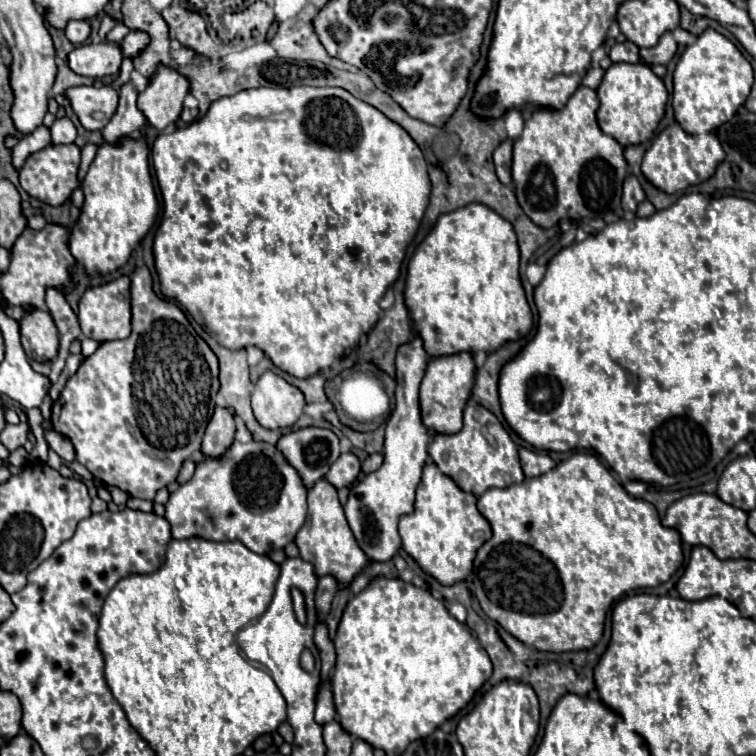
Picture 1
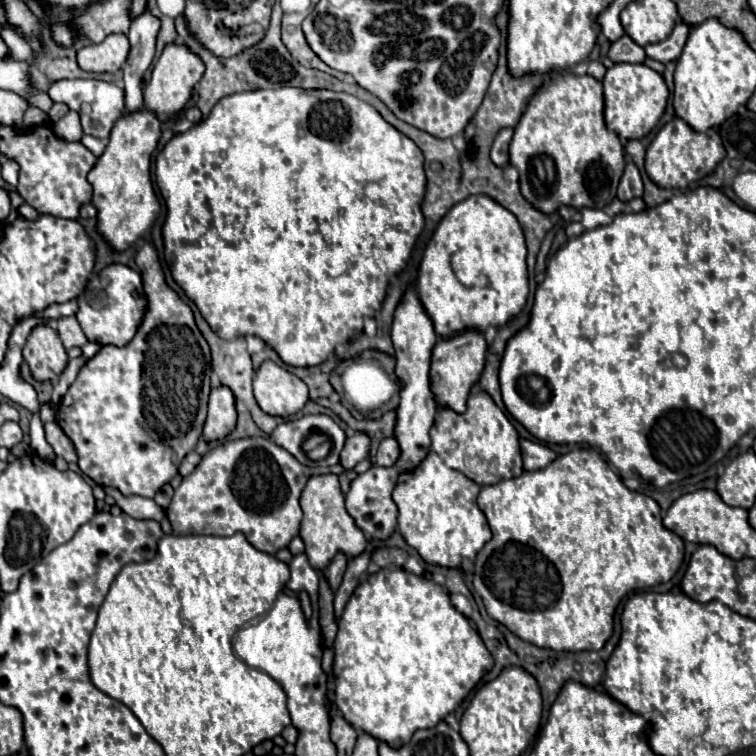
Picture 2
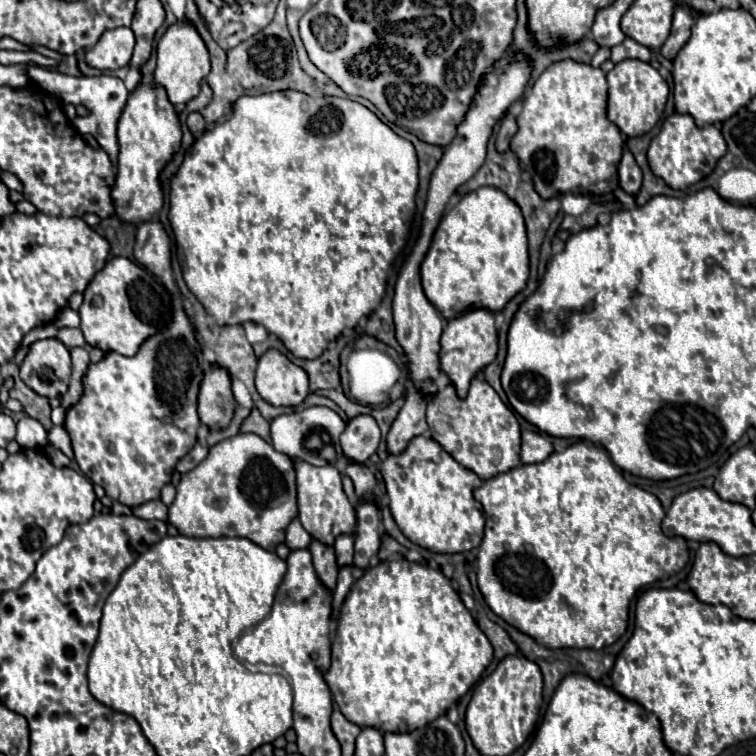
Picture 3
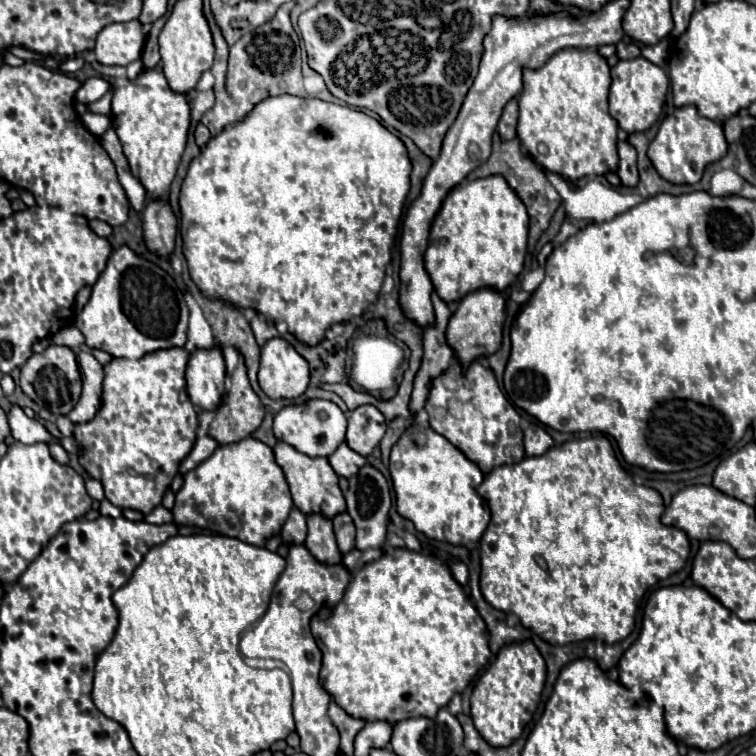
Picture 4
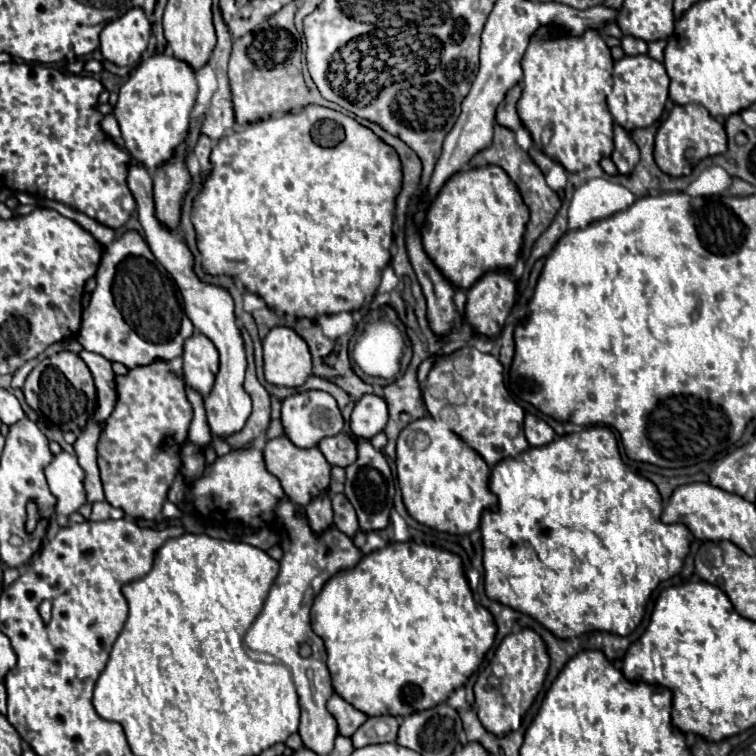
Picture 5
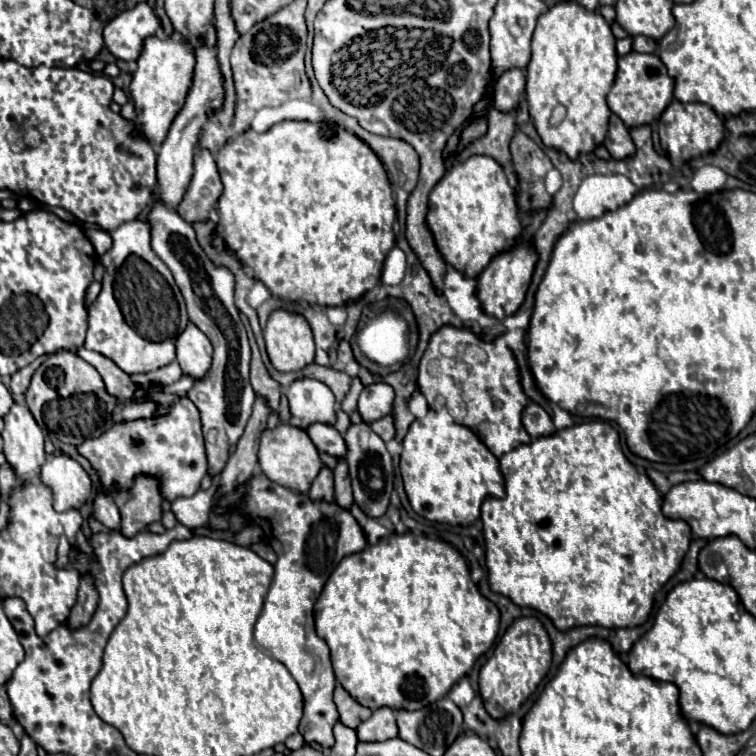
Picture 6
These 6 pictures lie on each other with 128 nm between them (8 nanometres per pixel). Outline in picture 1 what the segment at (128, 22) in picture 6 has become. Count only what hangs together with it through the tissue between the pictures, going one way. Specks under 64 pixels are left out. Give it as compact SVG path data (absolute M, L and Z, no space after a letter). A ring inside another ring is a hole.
M114 42L76 46L70 52L68 62L70 62L70 68L82 76L92 76L92 78L112 76L120 72L122 48Z

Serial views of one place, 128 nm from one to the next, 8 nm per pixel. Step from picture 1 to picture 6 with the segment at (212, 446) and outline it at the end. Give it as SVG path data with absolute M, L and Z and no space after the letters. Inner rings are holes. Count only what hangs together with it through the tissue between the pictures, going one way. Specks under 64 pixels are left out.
M188 322L188 328L184 328L176 340L176 356L184 374L204 378L212 362L212 344L208 344L208 336L204 336L196 324Z

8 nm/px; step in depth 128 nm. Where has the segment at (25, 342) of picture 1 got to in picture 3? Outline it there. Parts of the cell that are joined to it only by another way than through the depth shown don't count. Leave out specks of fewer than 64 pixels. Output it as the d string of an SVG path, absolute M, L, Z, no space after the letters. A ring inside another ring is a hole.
M56 338L34 342L20 366L22 382L36 394L46 398L58 398L66 394L70 374L72 374L70 352Z

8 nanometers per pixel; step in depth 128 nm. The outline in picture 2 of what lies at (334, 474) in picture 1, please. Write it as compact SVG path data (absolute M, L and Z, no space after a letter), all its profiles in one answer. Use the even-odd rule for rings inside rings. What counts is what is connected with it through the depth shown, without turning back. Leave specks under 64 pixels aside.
M354 432L346 438L346 444L340 452L340 464L346 470L352 470L358 462L368 458L370 454L370 436L366 432Z

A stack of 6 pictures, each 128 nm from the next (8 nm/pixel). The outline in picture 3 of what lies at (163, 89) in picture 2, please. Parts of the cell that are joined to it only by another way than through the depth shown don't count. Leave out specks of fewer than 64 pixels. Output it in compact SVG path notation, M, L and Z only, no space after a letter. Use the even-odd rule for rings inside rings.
M186 18L182 22L174 22L172 26L168 26L168 30L158 40L156 50L158 50L158 66L154 72L154 80L156 84L166 88L170 102L178 106L198 96L200 82L210 72L210 54L208 54L204 40L196 32L196 26Z

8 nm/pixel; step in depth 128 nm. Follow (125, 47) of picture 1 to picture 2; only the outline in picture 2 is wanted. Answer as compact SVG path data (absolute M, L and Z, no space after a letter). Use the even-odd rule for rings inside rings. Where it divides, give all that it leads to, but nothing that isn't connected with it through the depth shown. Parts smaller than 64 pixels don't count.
M144 10L140 16L132 20L128 40L130 40L130 54L124 70L124 90L126 90L126 112L136 112L144 108L142 98L142 74L152 64L154 58L154 44L156 34L160 30L160 20L152 16L148 10Z

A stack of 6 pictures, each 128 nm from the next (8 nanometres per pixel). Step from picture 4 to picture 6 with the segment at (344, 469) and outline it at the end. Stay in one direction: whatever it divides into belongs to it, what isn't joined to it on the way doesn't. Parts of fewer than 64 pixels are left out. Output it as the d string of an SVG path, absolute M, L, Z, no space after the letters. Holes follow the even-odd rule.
M312 424L312 428L308 428L308 438L314 442L314 446L330 456L346 456L346 444L344 438L336 432L334 426L330 424Z

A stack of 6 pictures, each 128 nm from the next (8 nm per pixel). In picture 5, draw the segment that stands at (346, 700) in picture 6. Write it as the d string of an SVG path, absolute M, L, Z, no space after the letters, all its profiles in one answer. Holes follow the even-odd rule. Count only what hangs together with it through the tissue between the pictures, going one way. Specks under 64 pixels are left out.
M334 694L328 700L328 710L332 712L332 716L338 722L338 730L342 736L352 736L364 722L366 722L366 714L352 708L352 704L348 704L344 698L340 698L338 694Z

